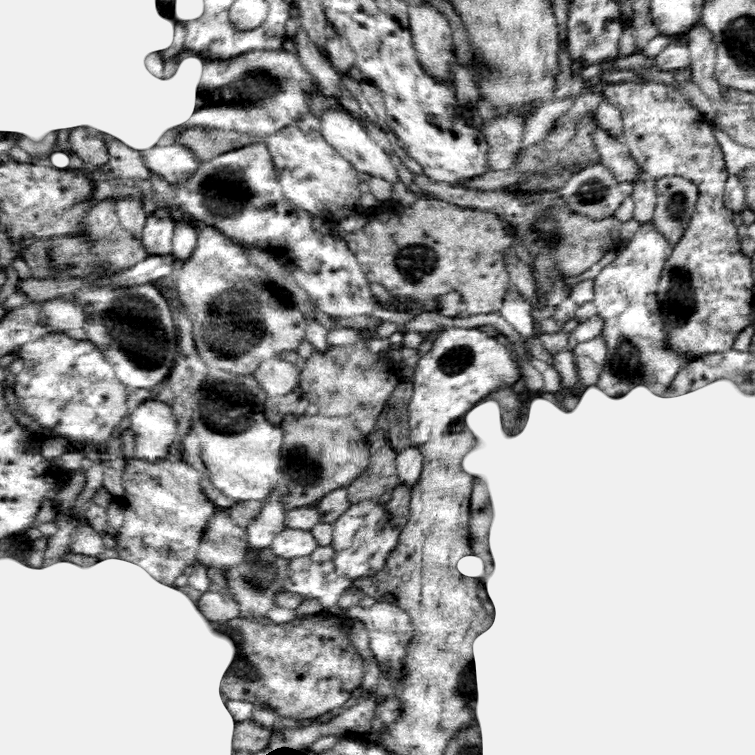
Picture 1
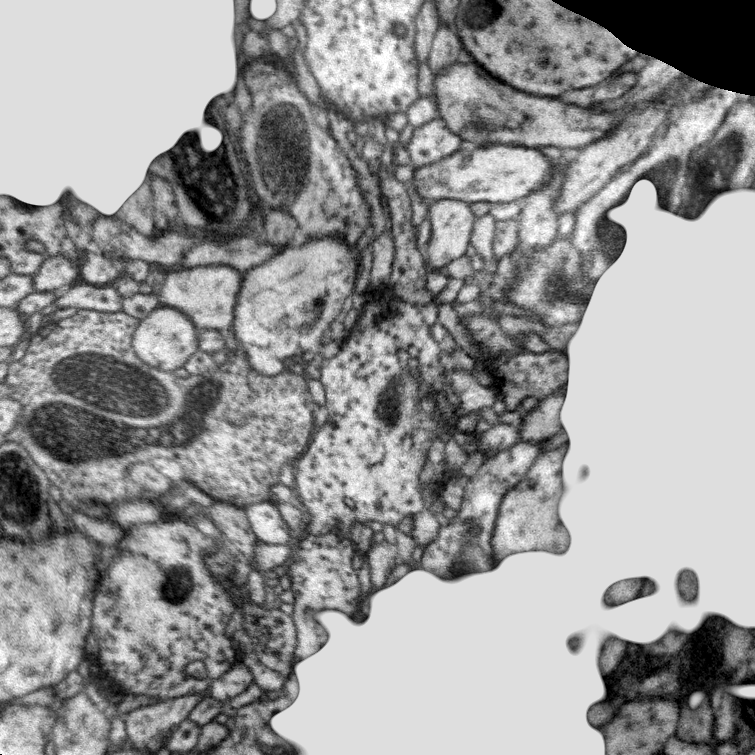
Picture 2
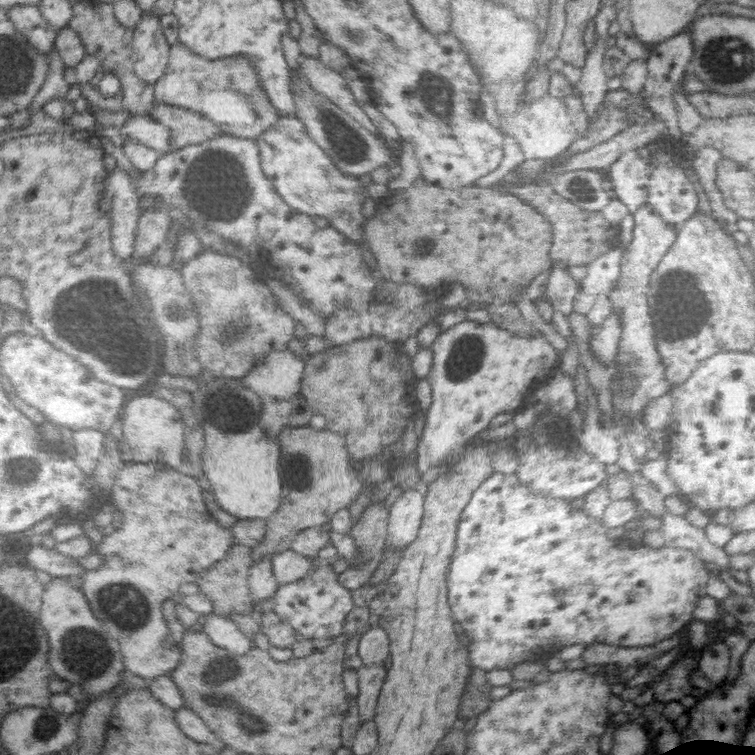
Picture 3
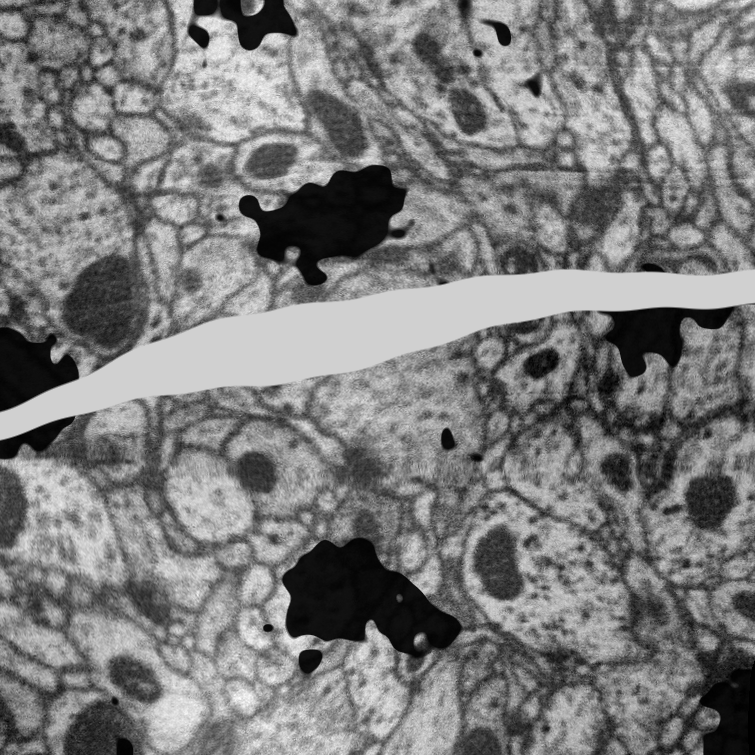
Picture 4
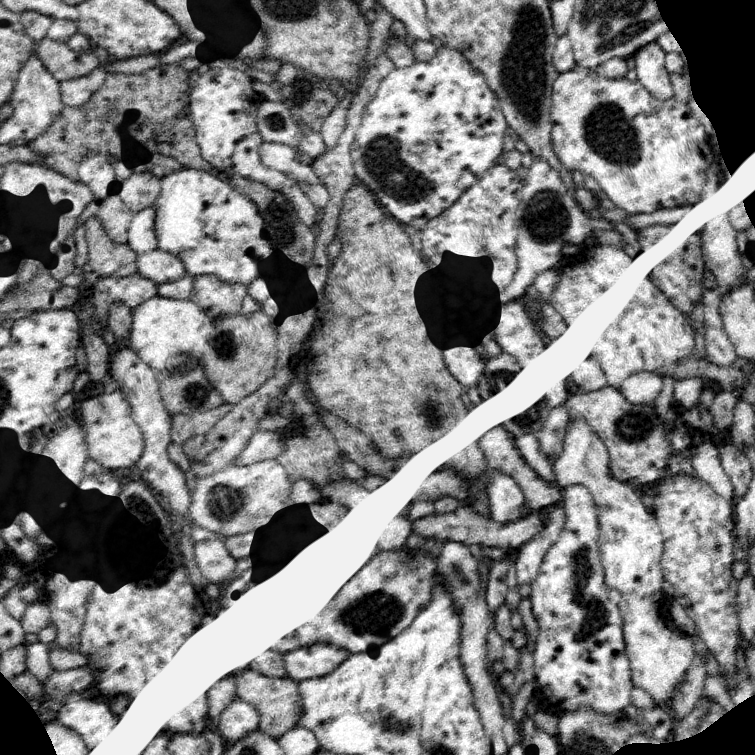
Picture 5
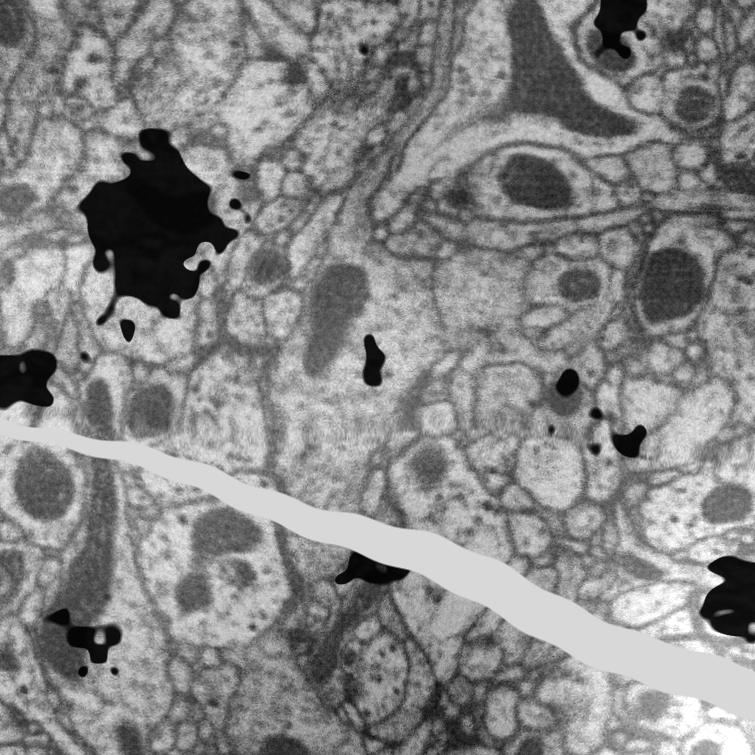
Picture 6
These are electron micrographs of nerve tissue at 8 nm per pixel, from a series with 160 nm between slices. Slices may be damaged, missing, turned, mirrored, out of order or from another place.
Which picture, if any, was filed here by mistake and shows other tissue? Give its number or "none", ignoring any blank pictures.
2

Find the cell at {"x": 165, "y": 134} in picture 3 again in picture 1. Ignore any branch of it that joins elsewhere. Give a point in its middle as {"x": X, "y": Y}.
{"x": 174, "y": 164}

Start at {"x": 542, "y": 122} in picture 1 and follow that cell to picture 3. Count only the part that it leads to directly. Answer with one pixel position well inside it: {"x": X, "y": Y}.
{"x": 513, "y": 156}

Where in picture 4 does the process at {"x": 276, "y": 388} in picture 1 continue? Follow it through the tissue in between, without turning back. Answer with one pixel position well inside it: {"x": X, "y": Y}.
{"x": 253, "y": 303}

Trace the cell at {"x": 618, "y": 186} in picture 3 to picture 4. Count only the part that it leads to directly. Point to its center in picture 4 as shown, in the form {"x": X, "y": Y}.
{"x": 639, "y": 92}

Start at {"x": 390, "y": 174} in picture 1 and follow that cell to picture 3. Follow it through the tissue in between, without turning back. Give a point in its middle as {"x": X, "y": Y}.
{"x": 354, "y": 149}

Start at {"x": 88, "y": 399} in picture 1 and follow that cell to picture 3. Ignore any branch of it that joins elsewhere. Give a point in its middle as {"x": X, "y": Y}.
{"x": 71, "y": 397}

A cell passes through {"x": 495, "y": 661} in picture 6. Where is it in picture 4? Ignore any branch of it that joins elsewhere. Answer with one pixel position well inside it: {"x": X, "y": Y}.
{"x": 275, "y": 668}

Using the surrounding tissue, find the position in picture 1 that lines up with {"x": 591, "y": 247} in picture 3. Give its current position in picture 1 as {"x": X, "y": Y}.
{"x": 594, "y": 252}

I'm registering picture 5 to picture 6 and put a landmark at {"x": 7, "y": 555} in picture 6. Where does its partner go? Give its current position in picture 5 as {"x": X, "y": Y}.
{"x": 600, "y": 49}

